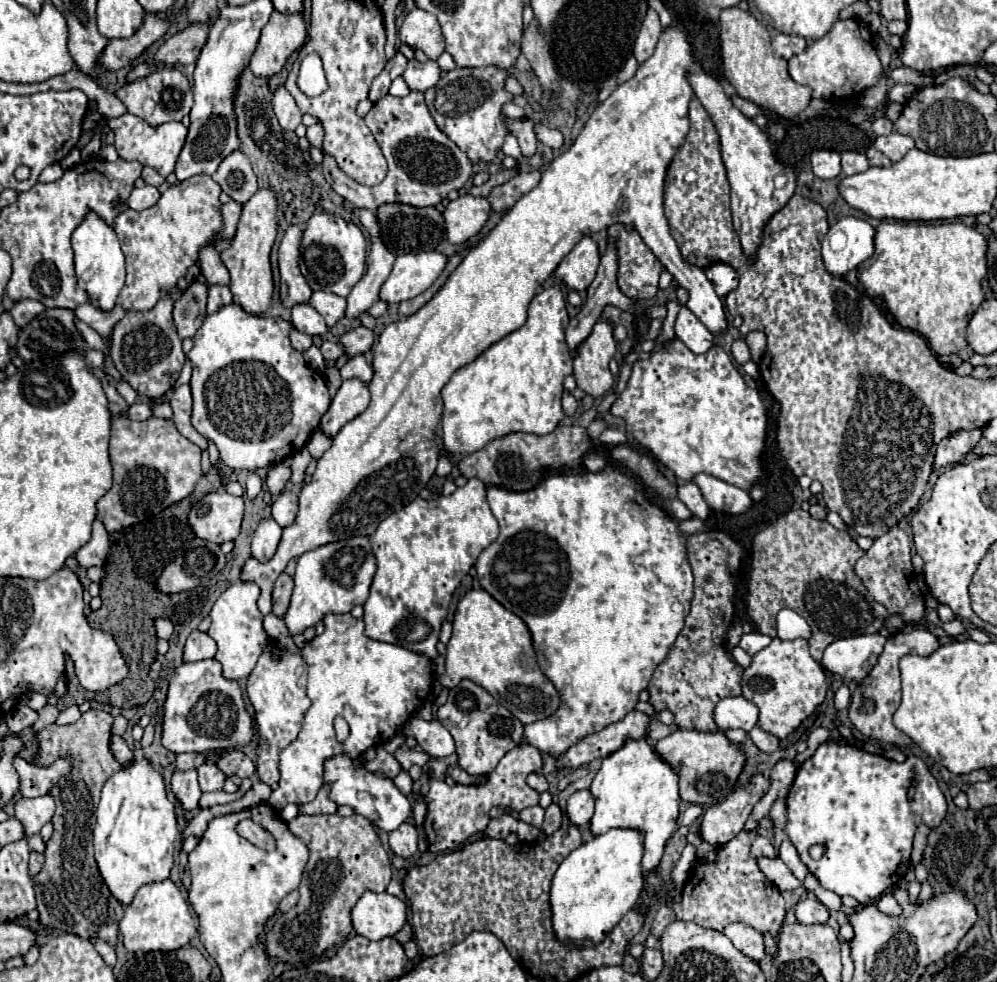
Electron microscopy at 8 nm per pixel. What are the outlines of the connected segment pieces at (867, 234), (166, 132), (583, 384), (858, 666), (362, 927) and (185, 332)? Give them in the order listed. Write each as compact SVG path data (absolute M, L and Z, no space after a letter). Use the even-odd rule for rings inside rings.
M855 216L841 218L821 242L823 264L831 276L845 276L873 254L875 228Z
M123 114L115 120L109 120L107 126L111 130L115 130L115 150L117 150L119 158L129 160L129 162L139 162L143 166L151 166L163 178L167 178L173 172L179 152L183 148L183 142L187 138L187 128L181 122L167 122L167 124L153 128L153 126L147 126L145 120L133 116L133 114Z
M597 320L595 328L579 344L573 358L573 374L577 388L601 398L613 386L613 376L609 372L609 362L617 352L617 340L613 336L613 324L607 320Z
M881 634L835 640L825 648L823 666L833 674L847 676L855 682L861 682L877 664L883 644L885 638Z
M365 892L351 910L351 922L357 934L369 940L395 936L407 920L407 906L387 892Z
M195 280L189 284L189 288L175 300L173 306L173 320L179 332L179 338L191 338L205 320L205 304L207 304L207 284L201 280Z

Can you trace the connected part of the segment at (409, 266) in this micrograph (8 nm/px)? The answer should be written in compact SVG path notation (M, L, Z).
M413 252L397 256L389 278L383 282L379 298L401 302L425 292L443 272L447 256L441 252Z

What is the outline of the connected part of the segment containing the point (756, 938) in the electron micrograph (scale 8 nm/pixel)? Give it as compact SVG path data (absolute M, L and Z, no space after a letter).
M729 924L723 934L733 942L733 946L737 950L741 950L745 956L749 956L755 962L761 962L765 958L765 950L763 950L763 934L753 930L747 924Z

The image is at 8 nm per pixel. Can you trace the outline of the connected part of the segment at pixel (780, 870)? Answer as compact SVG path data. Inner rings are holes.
M759 858L757 862L759 862L759 866L763 868L765 876L767 876L779 890L795 890L795 888L803 886L803 882L793 876L793 872L783 864L781 858L773 858L773 860L769 860L769 858Z

